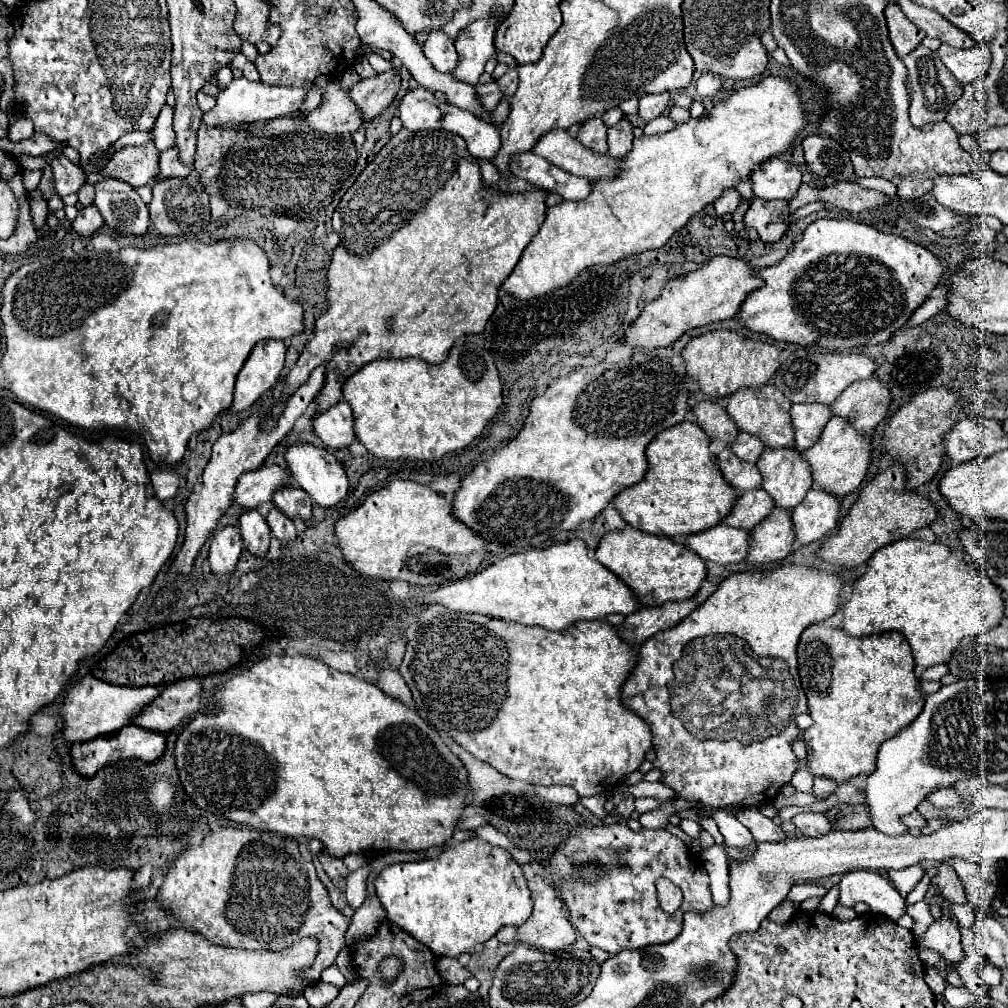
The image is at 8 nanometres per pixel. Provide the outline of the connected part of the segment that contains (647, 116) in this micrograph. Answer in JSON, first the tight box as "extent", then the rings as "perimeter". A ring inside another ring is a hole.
{"extent":[639,92,669,122],"perimeter":[[[663,92],[663,94],[649,94],[649,96],[641,96],[639,98],[639,116],[649,122],[657,116],[661,116],[669,104],[669,94]]]}

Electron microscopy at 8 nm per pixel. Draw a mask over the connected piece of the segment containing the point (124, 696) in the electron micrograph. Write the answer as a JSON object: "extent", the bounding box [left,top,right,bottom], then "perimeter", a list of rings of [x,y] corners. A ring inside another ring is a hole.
{"extent":[61,676,163,742],"perimeter":[[[85,676],[79,680],[67,694],[65,704],[61,706],[61,716],[65,722],[65,738],[69,742],[87,742],[105,734],[113,734],[123,726],[129,726],[137,714],[143,712],[157,696],[161,696],[163,686],[115,686],[103,682],[95,676]]]}

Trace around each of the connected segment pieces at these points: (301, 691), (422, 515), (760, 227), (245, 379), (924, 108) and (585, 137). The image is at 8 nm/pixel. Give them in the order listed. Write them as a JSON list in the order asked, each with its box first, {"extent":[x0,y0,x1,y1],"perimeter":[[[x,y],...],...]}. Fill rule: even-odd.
[{"extent":[175,654,473,858],"perimeter":[[[287,654],[263,658],[255,662],[253,666],[241,670],[227,684],[223,684],[223,688],[217,692],[217,700],[219,700],[219,710],[215,714],[199,714],[179,734],[175,744],[175,758],[177,758],[177,768],[179,768],[183,788],[191,796],[191,800],[199,808],[213,814],[221,814],[237,824],[251,826],[255,830],[275,832],[281,836],[291,836],[291,838],[299,838],[299,836],[317,838],[325,844],[327,852],[335,858],[347,856],[347,854],[359,854],[359,852],[377,853],[390,850],[419,852],[431,846],[443,846],[453,836],[457,828],[457,820],[461,818],[473,794],[469,786],[469,778],[467,778],[467,768],[463,766],[463,762],[443,744],[439,734],[431,726],[427,726],[427,722],[417,712],[413,712],[401,700],[385,694],[375,684],[363,678],[357,678],[353,674],[343,674],[339,670],[333,670],[321,660],[315,660],[309,656],[287,656]]]},{"extent":[335,478,489,586],"perimeter":[[[401,478],[393,480],[379,492],[373,492],[357,510],[339,518],[335,524],[335,536],[345,560],[361,574],[383,580],[405,580],[417,586],[441,586],[451,580],[459,580],[467,574],[473,574],[487,556],[489,546],[483,536],[479,536],[453,516],[451,500],[447,500],[439,492],[433,492],[425,484]]]},{"extent":[743,198,789,242],"perimeter":[[[755,198],[743,218],[743,224],[745,228],[755,228],[763,242],[777,242],[789,226],[789,214],[787,202],[765,202]]]},{"extent":[231,340,285,412],"perimeter":[[[261,340],[251,350],[235,382],[235,400],[231,410],[241,412],[253,406],[277,380],[285,366],[285,342]]]},{"extent":[903,46,963,128],"perimeter":[[[917,46],[913,52],[909,52],[903,58],[909,76],[907,76],[907,90],[911,96],[911,106],[909,106],[909,120],[915,128],[925,128],[927,124],[935,124],[935,122],[943,122],[949,108],[953,106],[953,102],[961,96],[963,88],[957,80],[953,80],[953,74],[945,68],[945,64],[941,64],[939,56],[935,52],[931,52],[925,46]]]},{"extent":[577,116,607,154],"perimeter":[[[601,116],[585,120],[585,124],[581,124],[577,132],[577,140],[597,154],[607,154],[607,126]]]}]

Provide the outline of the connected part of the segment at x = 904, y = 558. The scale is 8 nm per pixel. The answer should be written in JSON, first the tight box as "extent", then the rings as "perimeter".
{"extent":[843,538,1003,668],"perimeter":[[[901,538],[881,550],[877,550],[865,570],[865,574],[855,582],[851,600],[843,606],[843,628],[849,636],[881,634],[887,630],[901,632],[911,644],[915,662],[923,668],[943,664],[949,660],[951,652],[959,646],[965,636],[981,636],[991,628],[999,626],[1003,618],[1003,590],[993,586],[983,574],[965,560],[959,560],[943,544],[927,544],[925,540]]]}

